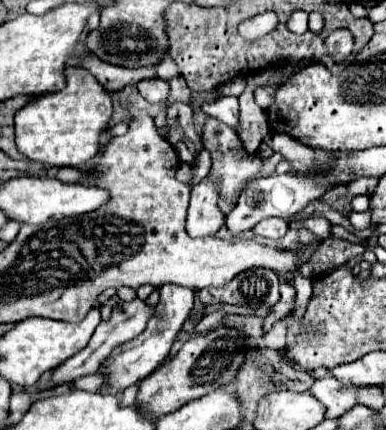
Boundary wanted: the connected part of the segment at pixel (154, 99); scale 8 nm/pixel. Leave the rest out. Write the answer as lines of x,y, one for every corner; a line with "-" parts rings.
155,77
155,79
143,79
139,81
137,85
139,93
149,101
149,103
157,103
157,105
163,105
167,95
169,95
169,83

